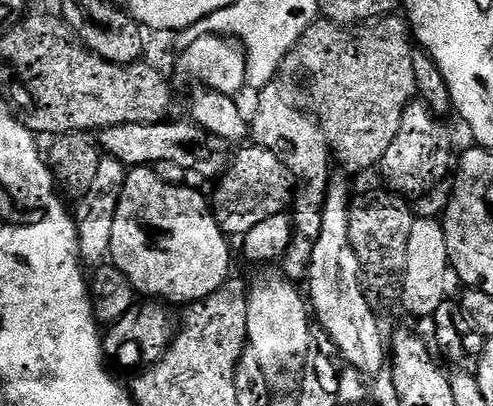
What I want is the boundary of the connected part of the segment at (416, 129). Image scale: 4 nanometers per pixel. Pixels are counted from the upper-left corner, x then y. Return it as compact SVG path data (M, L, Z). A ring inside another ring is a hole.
M423 100L410 102L403 112L403 124L399 124L399 133L395 140L391 140L391 148L387 148L379 167L379 173L385 177L384 185L392 193L402 196L429 194L448 174L450 177L455 154L453 158L449 130L443 123L437 122L437 118L438 115Z

